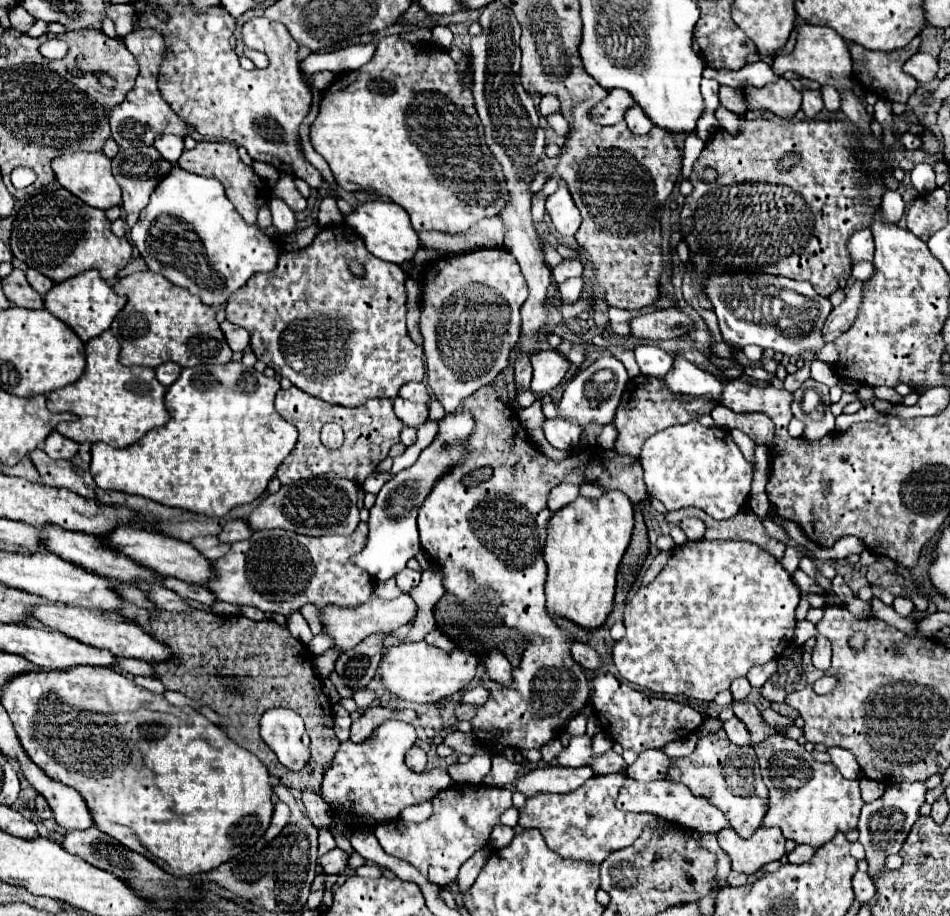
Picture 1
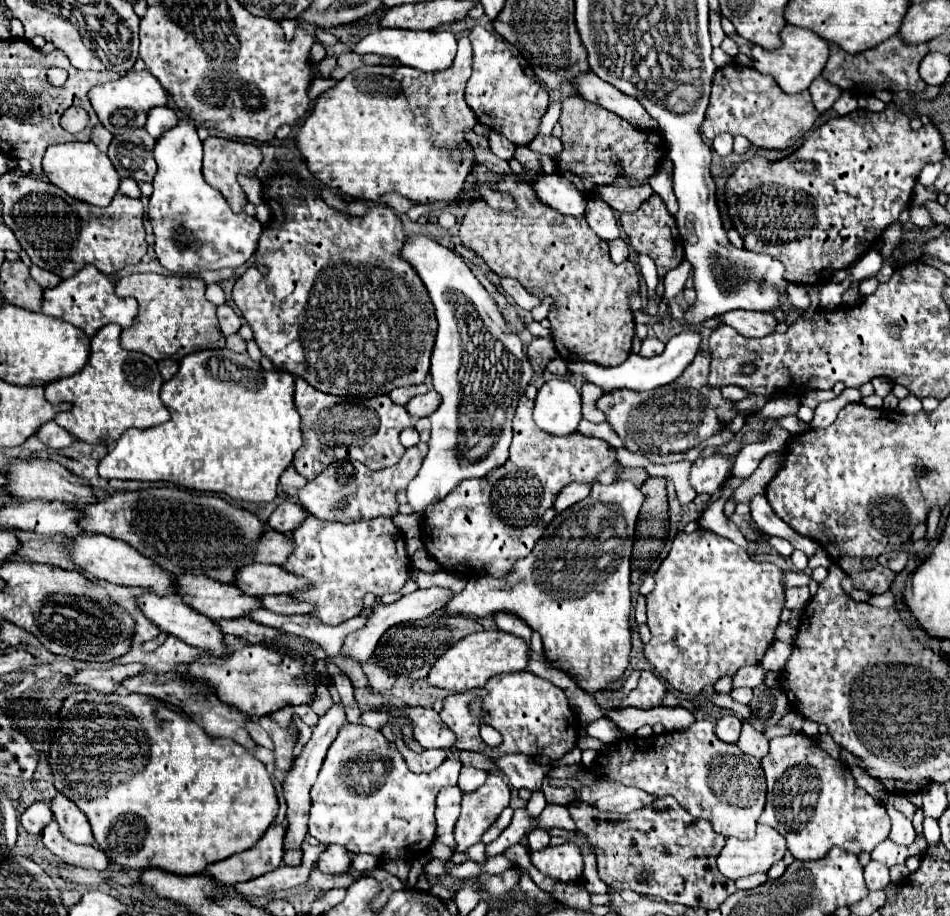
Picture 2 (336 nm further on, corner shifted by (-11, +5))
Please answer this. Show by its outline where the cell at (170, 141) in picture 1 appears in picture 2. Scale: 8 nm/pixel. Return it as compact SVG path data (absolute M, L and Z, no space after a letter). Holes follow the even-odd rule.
M157 106L157 108L149 110L149 118L147 118L145 130L153 138L161 138L161 134L167 132L169 128L175 128L175 124L179 124L179 116L167 106Z

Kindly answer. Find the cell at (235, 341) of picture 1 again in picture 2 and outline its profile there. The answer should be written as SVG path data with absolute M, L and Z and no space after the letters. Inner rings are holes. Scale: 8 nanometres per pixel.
M219 306L217 308L217 318L219 318L219 326L221 326L221 332L225 336L231 336L235 332L239 332L241 328L241 318L235 314L235 310L231 306Z

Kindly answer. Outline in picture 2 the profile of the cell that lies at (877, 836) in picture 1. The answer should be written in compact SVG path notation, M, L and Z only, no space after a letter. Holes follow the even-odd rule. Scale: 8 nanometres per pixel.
M883 800L883 806L887 808L889 818L891 818L891 832L889 832L889 838L891 838L895 844L909 846L909 844L915 840L915 836L917 836L917 834L915 834L913 824L911 824L911 820L909 820L905 814L897 812L895 808L887 806L887 804L885 804L885 800Z

